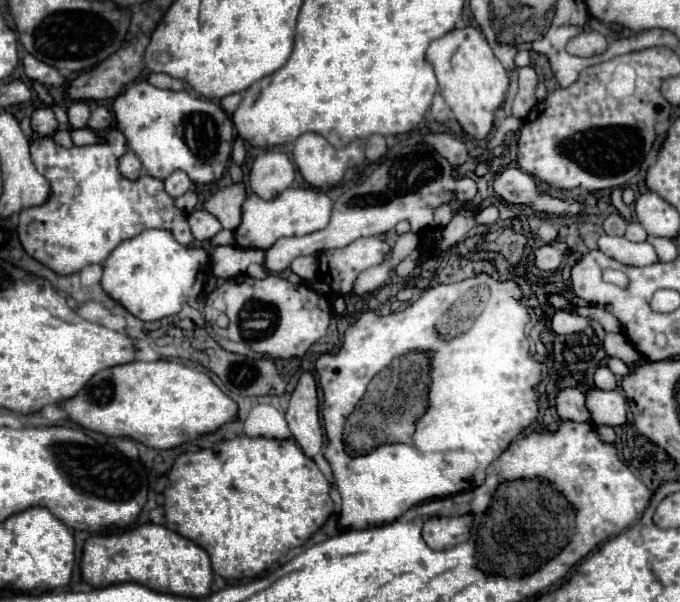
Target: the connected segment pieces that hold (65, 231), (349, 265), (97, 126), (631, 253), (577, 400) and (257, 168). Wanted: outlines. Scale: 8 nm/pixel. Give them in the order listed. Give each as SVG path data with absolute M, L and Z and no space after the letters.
M116 129L106 135L106 145L64 149L50 137L36 139L30 145L32 163L50 181L52 195L44 205L20 213L18 239L30 257L58 275L78 275L82 267L102 263L118 243L136 237L144 229L170 231L180 245L194 239L184 211L176 209L160 179L142 175L138 181L128 181L118 173L118 157L128 151L126 139Z
M362 237L342 249L324 251L318 255L318 279L326 283L332 293L348 295L352 293L356 277L368 267L380 265L388 251L390 247L378 237Z
M96 107L88 119L88 127L94 131L104 131L112 125L112 113L106 107Z
M602 235L598 239L598 249L602 253L606 253L608 257L624 263L624 265L652 265L658 263L658 255L656 249L650 243L630 243L624 237L610 237L610 235Z
M570 387L570 389L562 389L556 395L556 409L560 419L570 419L570 421L592 421L590 413L584 405L584 393L582 389Z
M272 151L258 155L248 175L250 191L266 201L276 199L284 189L292 185L292 181L294 181L294 165L284 153Z

